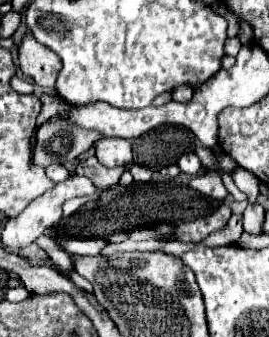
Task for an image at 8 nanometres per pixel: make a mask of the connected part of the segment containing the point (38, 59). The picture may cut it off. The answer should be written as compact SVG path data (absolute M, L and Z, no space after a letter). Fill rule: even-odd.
M26 34L22 38L22 44L18 48L18 60L20 70L30 76L36 86L54 88L58 72L62 70L62 62L52 50L46 50L46 46L42 46L40 42L34 42L32 34Z

